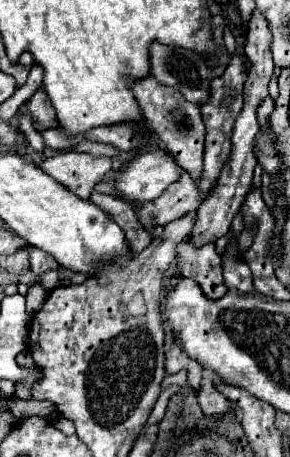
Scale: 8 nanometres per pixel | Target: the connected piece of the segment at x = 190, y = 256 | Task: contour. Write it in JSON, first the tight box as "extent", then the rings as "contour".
{"extent":[177,240,227,300],"contour":[[[189,240],[181,242],[177,246],[177,270],[181,270],[185,278],[199,282],[203,294],[211,300],[221,298],[227,292],[221,274],[221,256],[215,252],[213,244],[195,248]]]}

